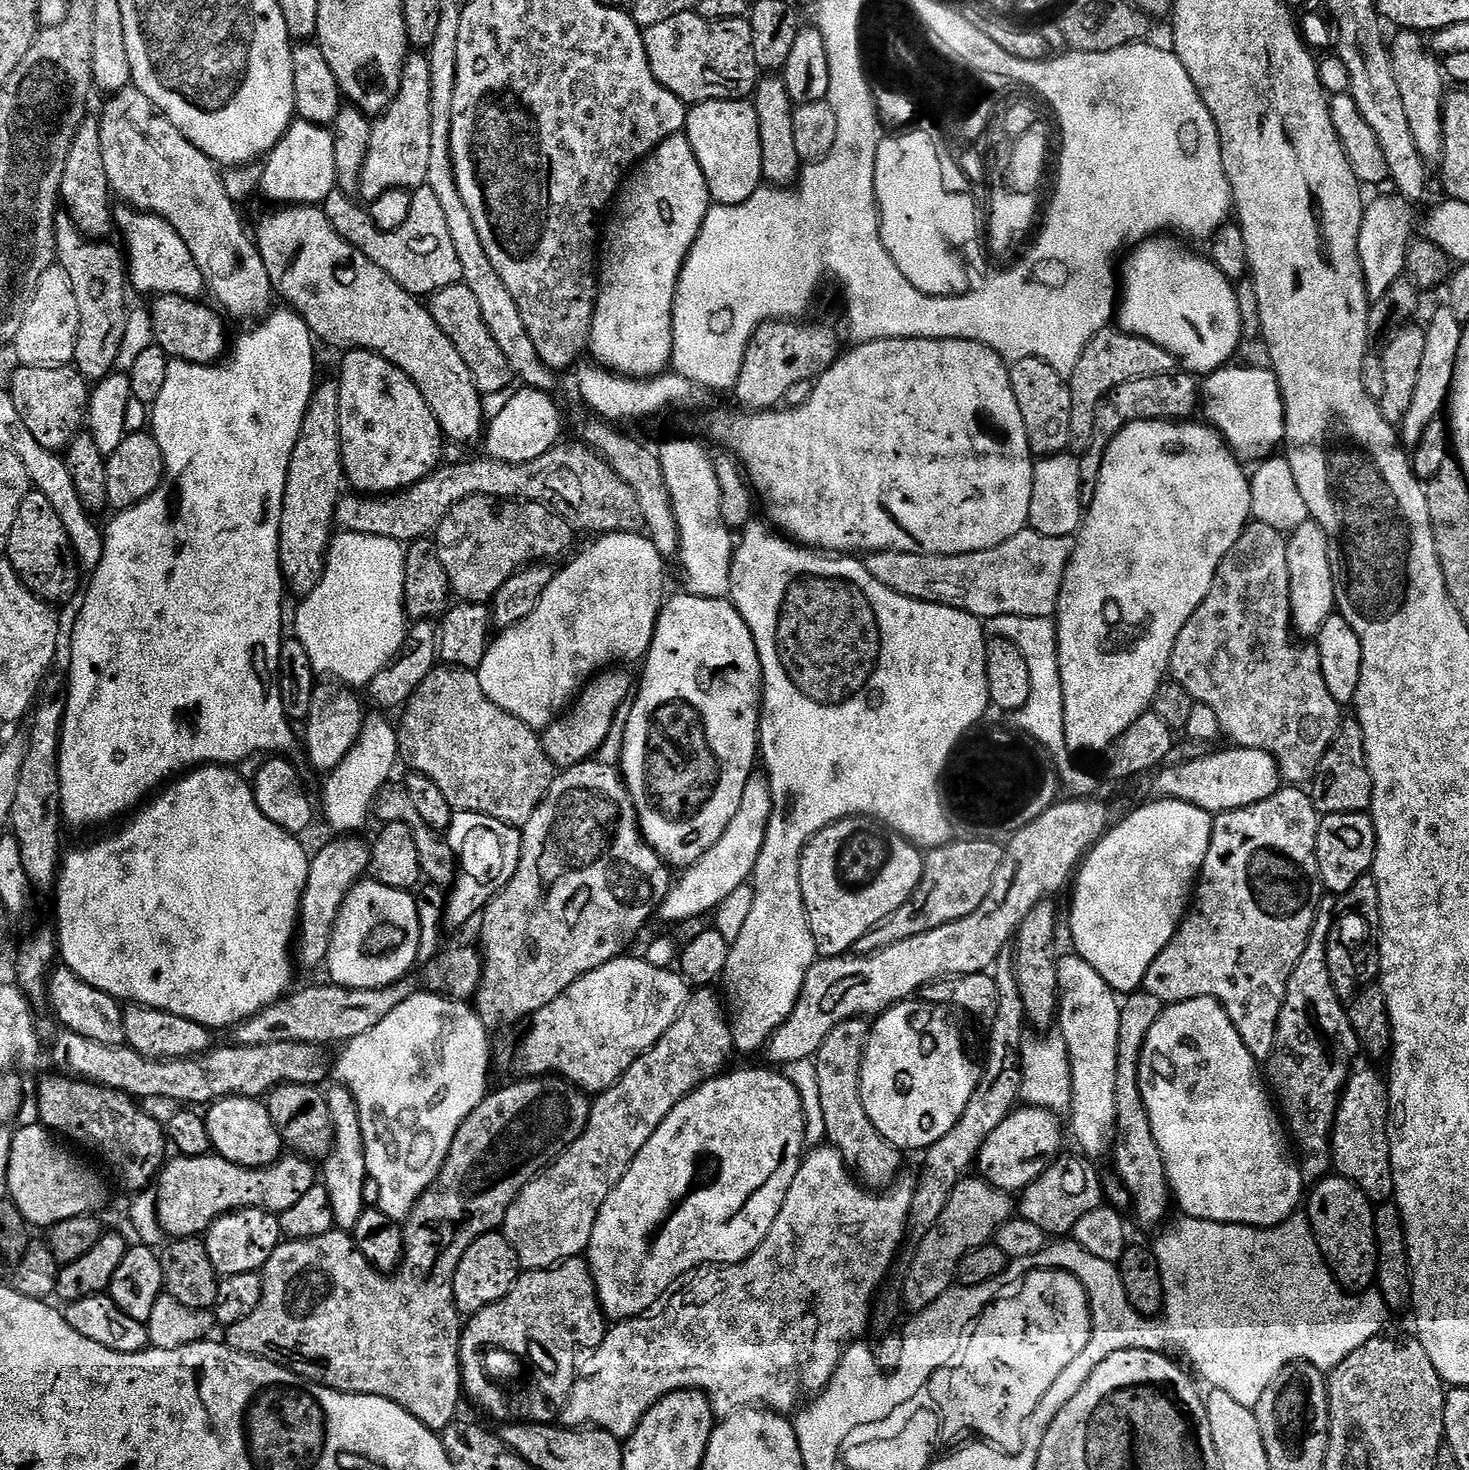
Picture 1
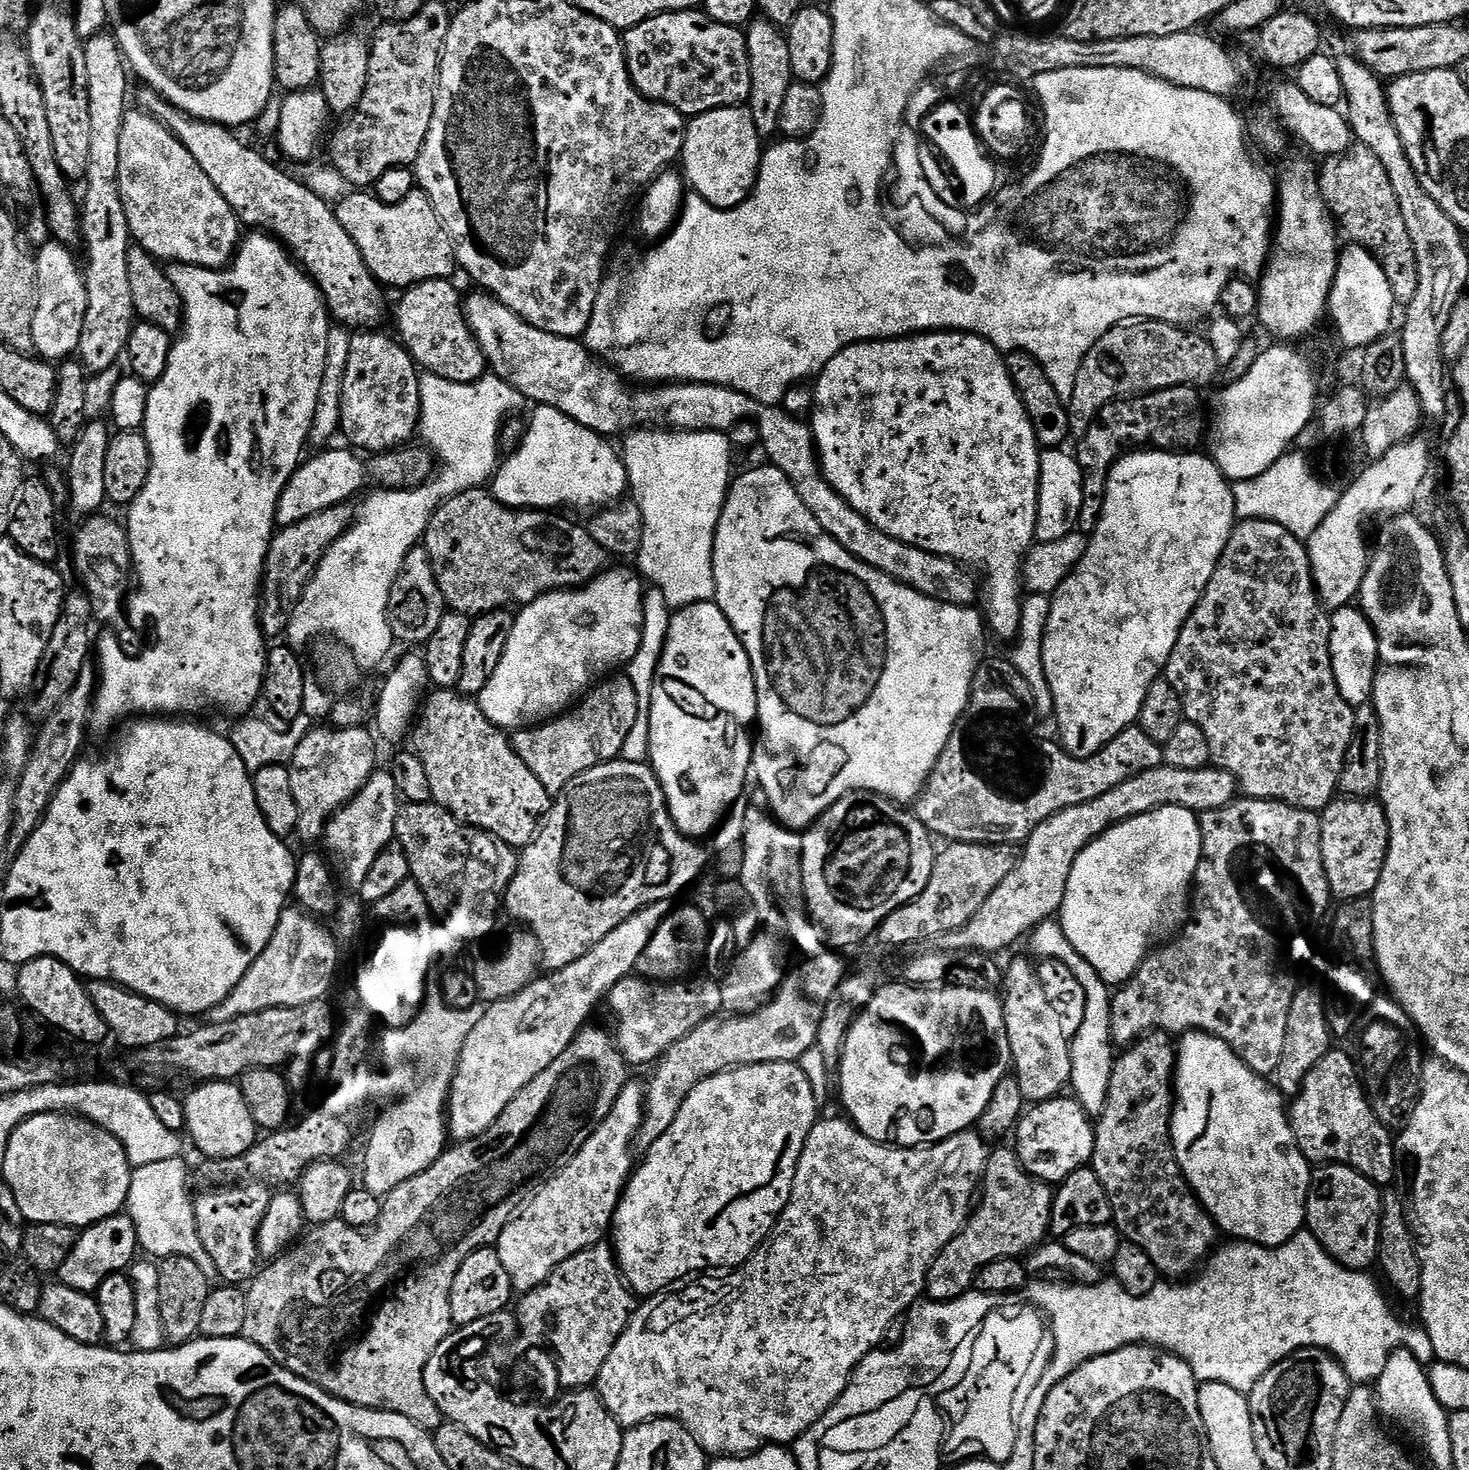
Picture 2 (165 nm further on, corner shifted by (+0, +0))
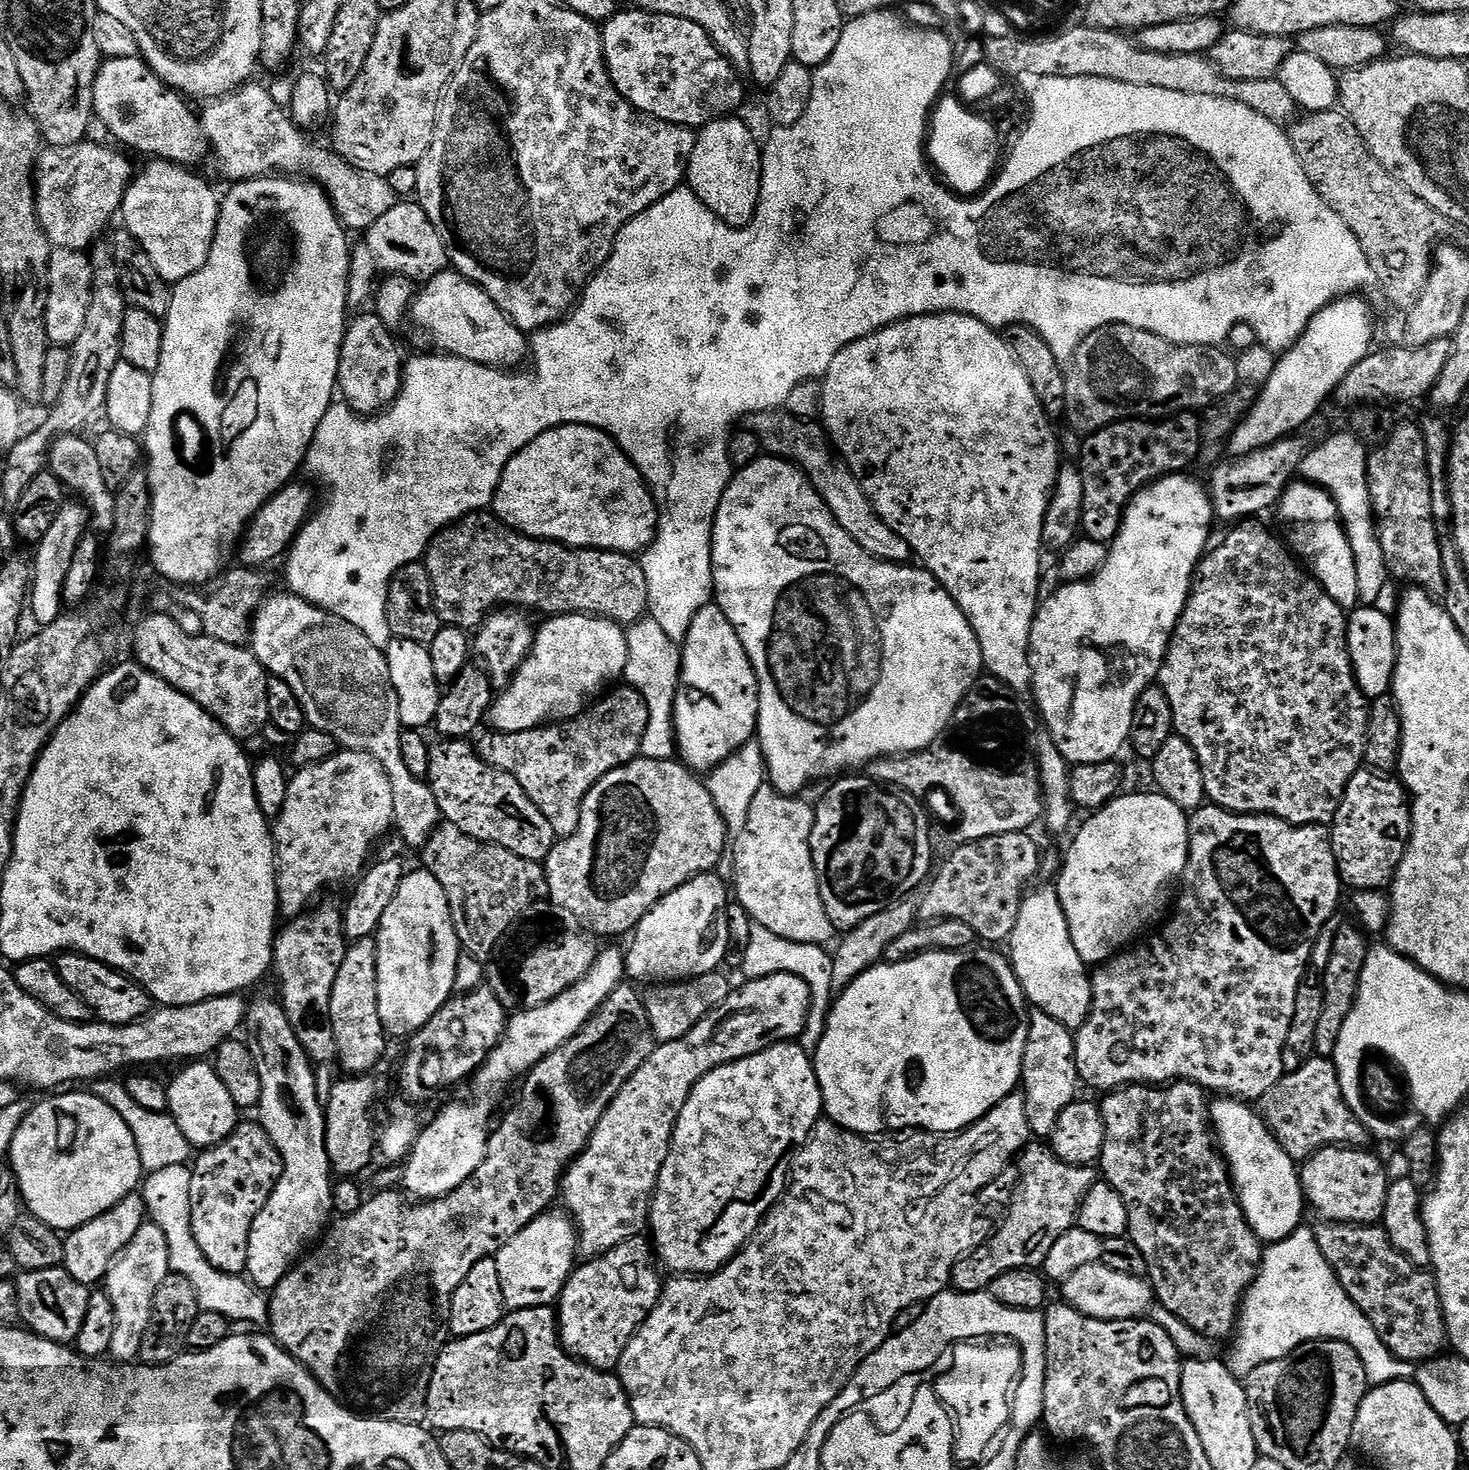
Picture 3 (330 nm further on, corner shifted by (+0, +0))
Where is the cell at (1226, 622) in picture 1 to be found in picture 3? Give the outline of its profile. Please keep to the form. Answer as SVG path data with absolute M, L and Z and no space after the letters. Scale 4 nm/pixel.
M1260 522L1237 523L1229 531L1226 542L1201 560L1200 567L1192 578L1192 592L1188 596L1183 614L1180 615L1178 626L1172 632L1172 640L1168 643L1160 667L1158 687L1166 694L1166 698L1170 698L1175 735L1186 738L1186 742L1194 746L1194 754L1198 754L1202 778L1206 782L1206 797L1211 803L1228 812L1246 816L1273 816L1288 824L1300 826L1328 826L1338 814L1350 778L1354 778L1354 774L1361 771L1364 764L1370 701L1362 694L1354 678L1348 649L1348 616L1345 609L1340 608L1338 602L1334 602L1334 598L1326 594L1324 587L1301 567L1297 557L1289 551L1279 535L1276 537L1270 529L1256 523Z

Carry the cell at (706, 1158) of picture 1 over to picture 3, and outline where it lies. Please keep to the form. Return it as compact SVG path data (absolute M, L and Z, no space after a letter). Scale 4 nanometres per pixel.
M796 1042L774 1044L771 1048L762 1050L750 1058L742 1058L718 1066L710 1074L702 1077L694 1086L686 1106L682 1106L682 1114L676 1119L676 1128L672 1132L672 1145L660 1171L656 1192L652 1195L652 1211L650 1213L652 1236L650 1235L650 1240L654 1245L654 1252L659 1263L665 1269L668 1267L672 1274L711 1274L719 1272L725 1264L729 1264L739 1254L740 1249L752 1239L753 1234L760 1229L760 1223L764 1221L764 1217L767 1216L770 1209L779 1202L780 1196L788 1186L792 1171L792 1157L807 1142L814 1126L820 1123L823 1112L824 1099L822 1098L822 1090L818 1086L813 1057Z

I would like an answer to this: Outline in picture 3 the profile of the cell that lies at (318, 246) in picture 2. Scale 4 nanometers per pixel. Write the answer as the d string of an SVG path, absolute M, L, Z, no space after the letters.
M139 55L130 58L113 56L105 59L100 65L96 81L94 82L94 106L92 107L95 119L104 123L104 128L112 132L116 140L125 144L125 149L133 148L136 152L148 156L144 158L159 158L170 160L181 166L196 166L200 159L209 155L208 140L204 136L204 125L194 113L188 109L189 101L175 88L169 88L163 80L159 80L152 72L151 66L144 63Z

